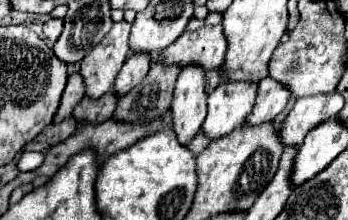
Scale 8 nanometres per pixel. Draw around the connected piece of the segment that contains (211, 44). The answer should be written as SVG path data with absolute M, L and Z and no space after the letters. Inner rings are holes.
M205 25L197 31L183 31L177 43L153 55L153 63L155 61L163 61L165 65L199 63L205 69L217 69L225 61L225 51L227 51L227 39L223 35L223 27Z

